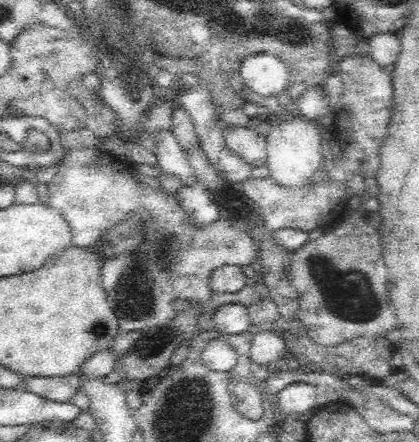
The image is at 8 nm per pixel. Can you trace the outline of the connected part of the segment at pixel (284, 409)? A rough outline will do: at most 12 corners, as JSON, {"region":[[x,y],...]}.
{"region":[[293,383],[278,392],[279,417],[317,408],[323,384]]}

